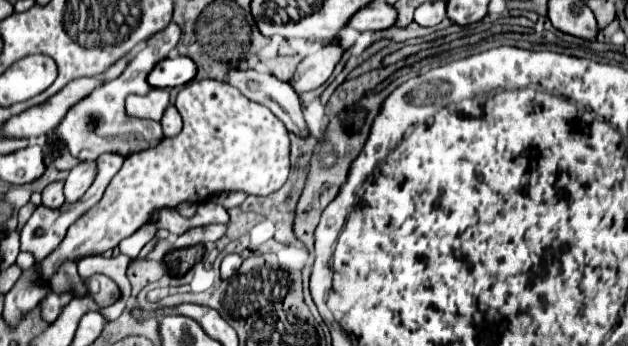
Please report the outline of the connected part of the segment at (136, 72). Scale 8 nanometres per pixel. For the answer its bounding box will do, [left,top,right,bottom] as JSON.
[44,23,180,167]

